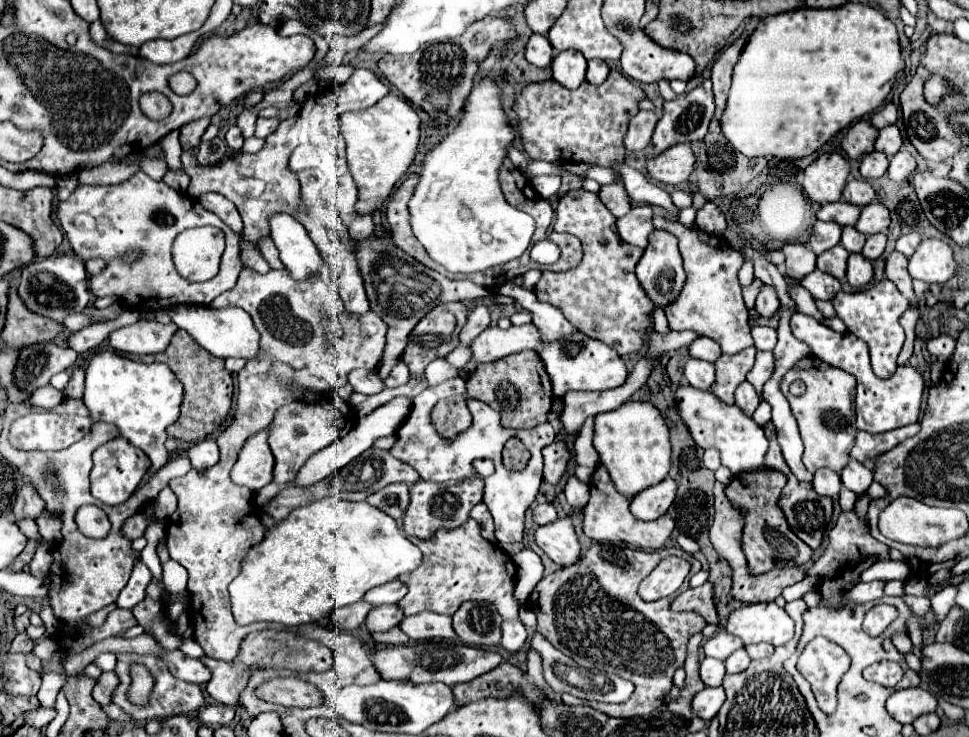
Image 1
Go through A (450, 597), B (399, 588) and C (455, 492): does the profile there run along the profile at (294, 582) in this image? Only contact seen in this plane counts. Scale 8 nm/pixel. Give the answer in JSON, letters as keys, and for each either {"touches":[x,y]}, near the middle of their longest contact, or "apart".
{"A":{"touches":[421,556]},"B":{"touches":[378,586]},"C":{"touches":[403,531]}}

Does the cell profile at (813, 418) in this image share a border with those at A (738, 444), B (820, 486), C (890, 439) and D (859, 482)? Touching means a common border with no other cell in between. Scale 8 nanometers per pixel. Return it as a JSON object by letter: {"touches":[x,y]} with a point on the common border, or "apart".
{"A":"apart","B":{"touches":[828,468]},"C":{"touches":[853,443]},"D":{"touches":[845,464]}}

